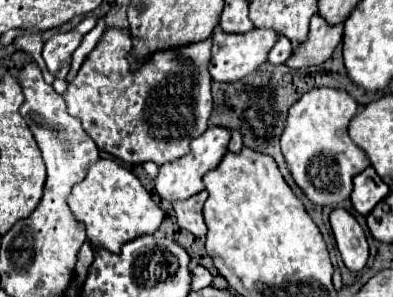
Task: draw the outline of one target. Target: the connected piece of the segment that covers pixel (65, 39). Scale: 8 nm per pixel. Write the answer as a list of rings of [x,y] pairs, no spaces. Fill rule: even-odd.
[[[85,16],[77,28],[65,32],[65,34],[55,34],[51,36],[45,46],[43,46],[43,60],[47,64],[47,68],[51,70],[53,78],[65,78],[65,74],[69,72],[69,64],[71,64],[71,54],[75,52],[75,48],[81,44],[83,36],[97,24],[97,18],[93,16]]]

